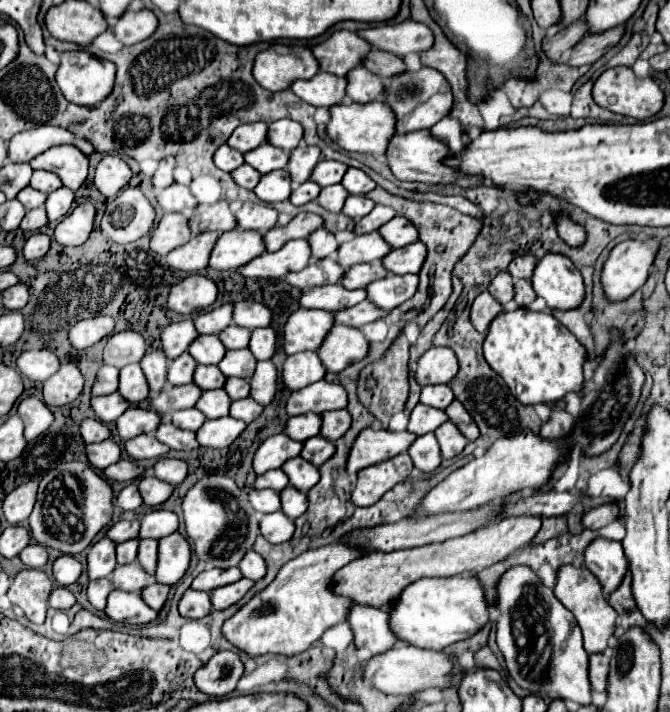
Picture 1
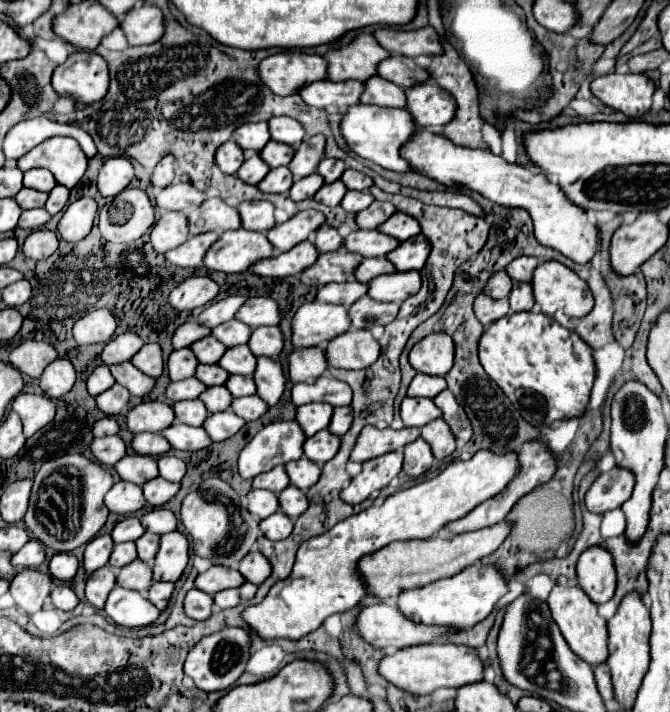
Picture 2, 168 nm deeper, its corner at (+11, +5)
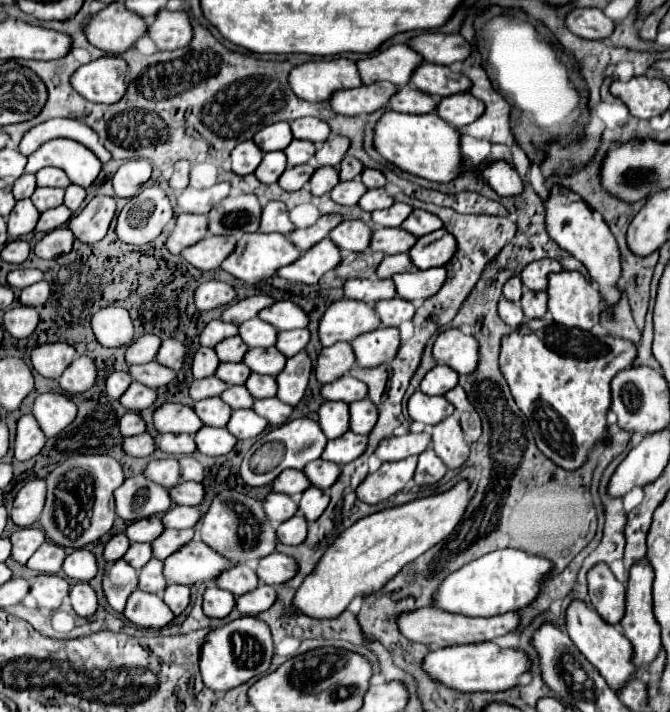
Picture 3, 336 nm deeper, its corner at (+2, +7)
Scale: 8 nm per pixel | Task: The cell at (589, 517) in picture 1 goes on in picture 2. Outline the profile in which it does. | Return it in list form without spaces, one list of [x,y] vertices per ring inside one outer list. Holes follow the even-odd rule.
[[[613,467],[609,473],[601,473],[585,495],[587,511],[603,515],[619,509],[631,497],[633,485],[633,475],[627,469]]]

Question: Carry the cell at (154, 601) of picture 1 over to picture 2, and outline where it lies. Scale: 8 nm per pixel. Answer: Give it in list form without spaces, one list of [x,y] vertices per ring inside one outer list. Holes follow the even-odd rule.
[[[153,583],[149,589],[147,589],[147,599],[157,607],[157,609],[165,609],[167,607],[167,601],[171,597],[171,591],[173,591],[173,583]]]

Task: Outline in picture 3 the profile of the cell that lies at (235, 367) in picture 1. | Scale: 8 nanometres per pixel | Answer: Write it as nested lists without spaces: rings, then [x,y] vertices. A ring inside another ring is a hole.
[[[268,347],[268,349],[250,349],[246,353],[244,363],[254,371],[254,373],[264,373],[264,375],[272,375],[276,377],[284,365],[286,365],[286,357],[276,349],[276,347]]]

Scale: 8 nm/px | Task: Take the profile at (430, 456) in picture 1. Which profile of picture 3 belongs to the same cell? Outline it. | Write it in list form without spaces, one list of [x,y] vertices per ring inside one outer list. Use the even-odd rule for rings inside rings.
[[[430,449],[430,451],[424,451],[420,455],[414,481],[416,481],[416,485],[434,485],[434,483],[438,483],[446,475],[446,471],[448,471],[448,467]]]

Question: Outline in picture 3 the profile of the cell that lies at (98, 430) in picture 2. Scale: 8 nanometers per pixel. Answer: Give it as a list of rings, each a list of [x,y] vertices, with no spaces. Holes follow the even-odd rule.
[[[128,411],[122,419],[120,419],[120,433],[124,437],[132,437],[132,435],[140,435],[146,431],[146,423],[138,413]]]

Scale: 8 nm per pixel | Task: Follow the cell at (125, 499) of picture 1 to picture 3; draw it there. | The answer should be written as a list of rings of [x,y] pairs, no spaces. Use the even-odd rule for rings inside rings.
[[[146,475],[128,477],[114,493],[116,515],[124,521],[138,521],[156,513],[166,513],[172,507],[170,491],[150,481]]]

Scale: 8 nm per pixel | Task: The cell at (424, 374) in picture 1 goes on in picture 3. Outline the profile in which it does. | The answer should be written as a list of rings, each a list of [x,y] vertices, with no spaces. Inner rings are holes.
[[[460,329],[442,331],[432,347],[434,359],[458,373],[472,373],[478,367],[478,341]]]

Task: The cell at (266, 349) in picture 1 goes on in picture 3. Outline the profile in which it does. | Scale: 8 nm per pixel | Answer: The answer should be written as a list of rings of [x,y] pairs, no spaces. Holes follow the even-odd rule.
[[[292,329],[292,331],[280,331],[278,333],[278,343],[276,347],[286,355],[292,357],[300,353],[310,341],[310,331],[308,329]]]

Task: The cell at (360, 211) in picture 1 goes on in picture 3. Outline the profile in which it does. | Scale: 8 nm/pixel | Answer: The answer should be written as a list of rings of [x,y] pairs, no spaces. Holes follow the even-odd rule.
[[[370,189],[362,195],[358,203],[364,211],[376,211],[376,209],[388,209],[394,205],[394,197],[386,193],[386,189]]]

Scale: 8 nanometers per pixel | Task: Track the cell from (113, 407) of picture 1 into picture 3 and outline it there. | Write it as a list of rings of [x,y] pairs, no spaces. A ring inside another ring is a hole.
[[[134,381],[134,383],[128,387],[128,391],[122,395],[120,403],[122,403],[126,409],[130,409],[130,411],[138,411],[138,413],[140,413],[142,409],[152,407],[152,405],[156,403],[156,399],[158,399],[158,393],[156,393],[154,389],[146,387],[146,385],[138,383],[138,381]]]

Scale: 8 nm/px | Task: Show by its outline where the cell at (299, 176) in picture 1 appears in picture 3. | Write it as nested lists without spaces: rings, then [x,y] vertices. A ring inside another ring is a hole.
[[[330,135],[330,139],[326,139],[326,143],[318,145],[316,159],[318,159],[320,165],[332,165],[332,167],[338,167],[340,161],[344,159],[344,155],[346,155],[348,149],[350,149],[350,139],[348,139],[348,137]]]

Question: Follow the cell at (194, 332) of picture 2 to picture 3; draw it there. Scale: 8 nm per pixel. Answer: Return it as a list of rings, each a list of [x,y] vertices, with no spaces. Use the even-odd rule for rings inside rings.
[[[216,319],[216,321],[210,321],[202,335],[200,335],[200,345],[206,345],[206,347],[216,347],[220,341],[228,339],[228,337],[234,337],[238,335],[238,325],[234,323],[224,323],[222,319]]]

